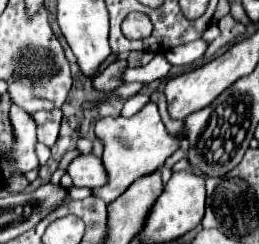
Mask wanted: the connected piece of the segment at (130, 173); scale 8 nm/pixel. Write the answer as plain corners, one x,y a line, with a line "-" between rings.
146,103
136,115
132,117
102,117
96,123
96,137
104,143
102,163
108,175
108,183
104,187
94,187
92,197
104,199
104,203
112,203
118,199
130,183
134,183
138,177
148,175
164,165
164,161
178,149
178,141
168,135
156,103

